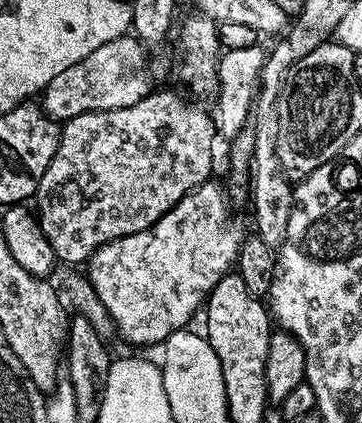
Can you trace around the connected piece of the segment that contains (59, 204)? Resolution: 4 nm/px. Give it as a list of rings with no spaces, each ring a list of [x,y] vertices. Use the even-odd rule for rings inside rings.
[[[160,90],[148,94],[146,98],[139,100],[139,104],[131,104],[131,108],[87,112],[68,119],[61,126],[59,148],[55,152],[51,164],[47,164],[47,172],[43,172],[35,195],[35,203],[37,202],[35,214],[40,221],[41,231],[47,236],[47,240],[51,244],[54,259],[65,264],[88,263],[89,257],[103,244],[151,228],[172,206],[179,204],[179,200],[183,200],[183,196],[187,196],[196,186],[202,186],[203,183],[210,181],[212,174],[209,173],[213,170],[213,142],[215,143],[215,131],[210,111],[208,109],[200,110],[196,106],[196,104],[198,105],[196,101],[193,101],[194,103],[184,102],[173,90]]]

